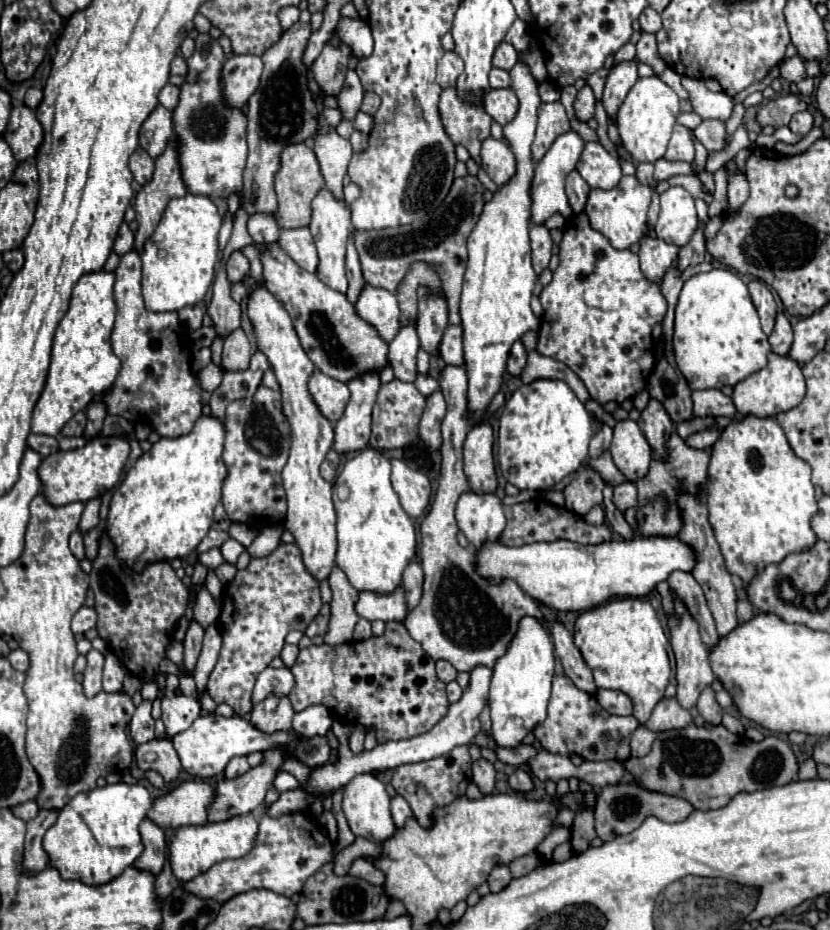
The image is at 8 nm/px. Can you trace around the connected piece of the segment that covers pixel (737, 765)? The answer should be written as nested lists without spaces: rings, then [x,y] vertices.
[[[696,727],[664,731],[656,737],[654,749],[640,759],[630,757],[624,769],[634,775],[640,787],[664,795],[684,797],[694,809],[710,811],[724,807],[740,791],[760,791],[786,785],[796,779],[798,763],[790,745],[778,737],[766,737],[760,743],[734,735],[726,727]]]

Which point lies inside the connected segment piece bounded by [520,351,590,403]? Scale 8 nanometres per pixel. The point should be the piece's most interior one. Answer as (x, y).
(538, 367)

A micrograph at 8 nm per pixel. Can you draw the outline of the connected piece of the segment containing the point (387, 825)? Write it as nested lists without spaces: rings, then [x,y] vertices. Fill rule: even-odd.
[[[370,773],[356,775],[346,787],[344,787],[344,803],[342,803],[344,815],[348,819],[348,825],[354,835],[374,839],[374,841],[384,841],[394,835],[396,825],[390,815],[390,797],[386,793],[384,783]]]

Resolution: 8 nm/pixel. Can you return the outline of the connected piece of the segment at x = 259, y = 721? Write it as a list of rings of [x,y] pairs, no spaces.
[[[268,695],[264,701],[254,705],[254,709],[250,713],[250,721],[266,733],[290,729],[292,717],[294,717],[294,709],[292,709],[290,699],[276,697],[276,695]]]

